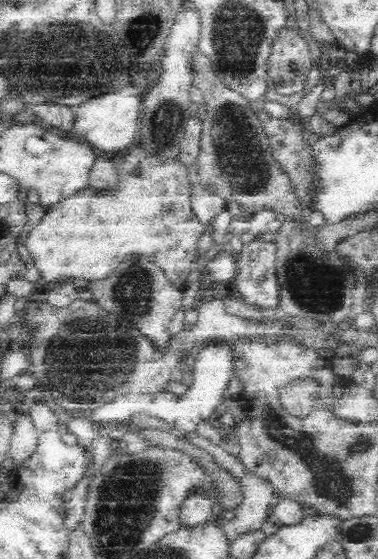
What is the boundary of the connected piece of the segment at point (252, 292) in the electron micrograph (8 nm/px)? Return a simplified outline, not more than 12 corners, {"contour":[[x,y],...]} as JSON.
{"contour":[[258,238],[235,254],[242,301],[276,313],[275,246]]}

